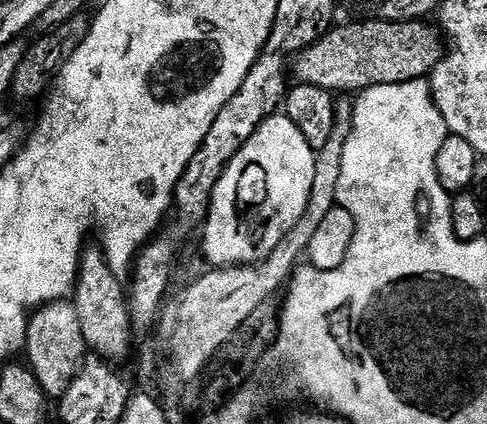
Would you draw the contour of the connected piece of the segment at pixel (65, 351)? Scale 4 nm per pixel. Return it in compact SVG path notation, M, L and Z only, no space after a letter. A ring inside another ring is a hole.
M70 300L55 301L32 313L27 324L25 357L48 398L58 399L69 391L69 385L83 368L88 353L85 335L81 333L81 319L77 319L77 311Z

